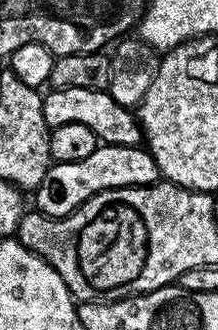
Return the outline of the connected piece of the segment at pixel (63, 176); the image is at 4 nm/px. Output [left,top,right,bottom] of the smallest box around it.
[33,145,161,218]

